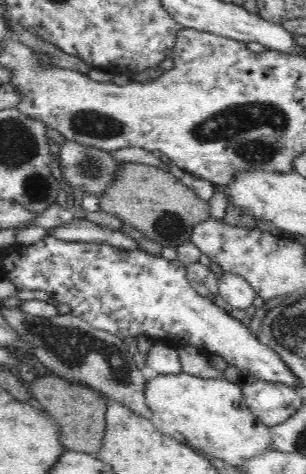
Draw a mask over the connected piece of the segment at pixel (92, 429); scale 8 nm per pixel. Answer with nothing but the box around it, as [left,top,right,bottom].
[30,373,109,457]

